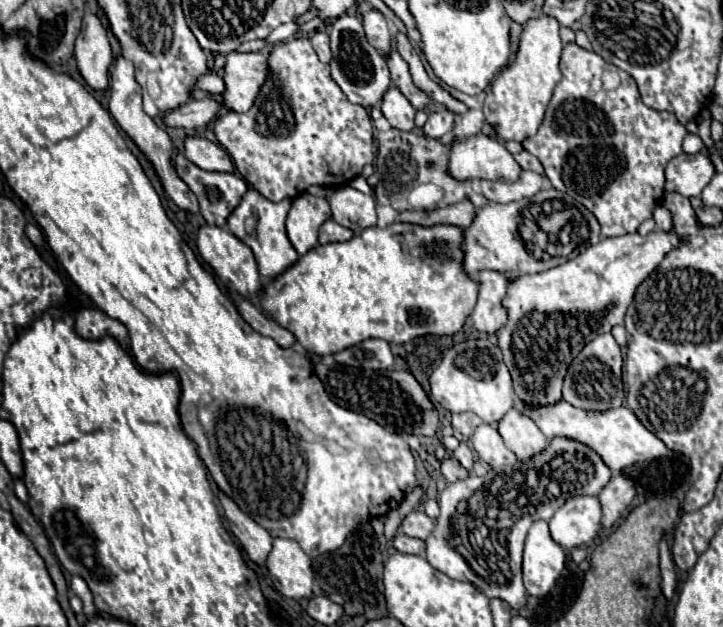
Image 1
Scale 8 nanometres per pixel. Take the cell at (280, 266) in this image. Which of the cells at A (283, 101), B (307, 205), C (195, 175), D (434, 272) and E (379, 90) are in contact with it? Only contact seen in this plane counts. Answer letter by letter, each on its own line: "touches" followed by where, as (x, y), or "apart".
A: touches (269, 199)
B: touches (286, 230)
C: touches (236, 207)
D: touches (284, 270)
E: apart

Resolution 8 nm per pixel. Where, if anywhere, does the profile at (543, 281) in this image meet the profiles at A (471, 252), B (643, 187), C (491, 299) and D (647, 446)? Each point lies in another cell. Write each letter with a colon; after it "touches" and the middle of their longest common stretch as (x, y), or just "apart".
A: touches (521, 274)
B: touches (619, 235)
C: touches (505, 308)
D: touches (541, 404)

